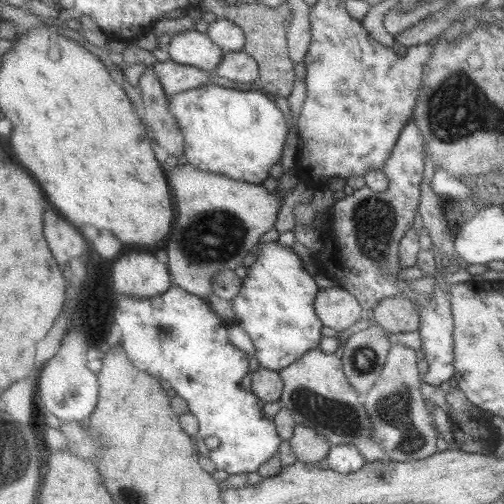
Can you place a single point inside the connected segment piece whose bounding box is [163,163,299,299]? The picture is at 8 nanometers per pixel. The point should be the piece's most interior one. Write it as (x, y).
(217, 220)

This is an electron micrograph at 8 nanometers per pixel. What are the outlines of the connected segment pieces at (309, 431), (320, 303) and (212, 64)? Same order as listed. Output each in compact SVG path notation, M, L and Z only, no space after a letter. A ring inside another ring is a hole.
M297 423L289 442L297 460L314 465L327 458L328 451L332 447L328 438L318 434L314 428Z
M340 286L320 289L314 300L314 310L323 326L337 332L347 330L364 316L358 299Z
M195 28L175 34L167 51L174 62L206 71L216 70L226 53L210 39L208 33L196 31Z

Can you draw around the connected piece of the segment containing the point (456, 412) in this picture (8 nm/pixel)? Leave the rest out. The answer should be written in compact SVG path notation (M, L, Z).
M451 389L446 396L449 404L450 428L457 448L469 453L489 454L499 443L501 434L486 411L474 406L460 390Z

